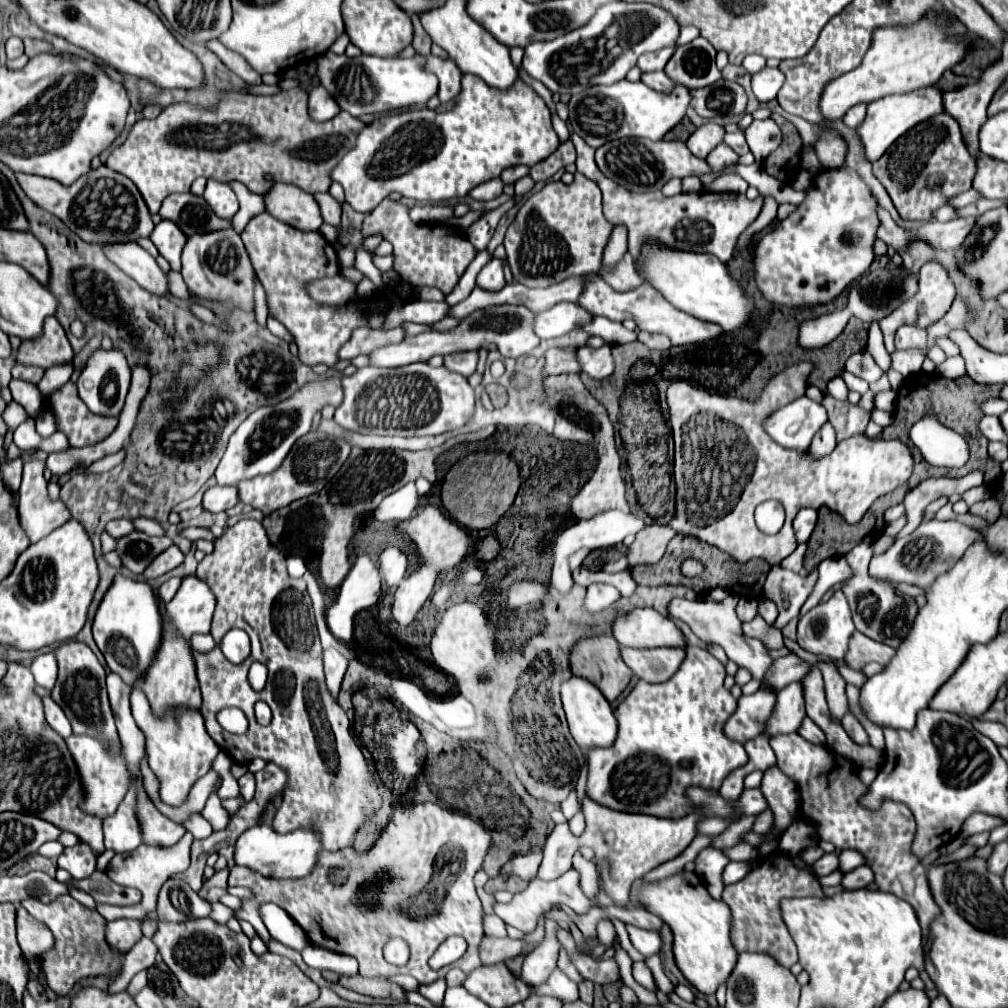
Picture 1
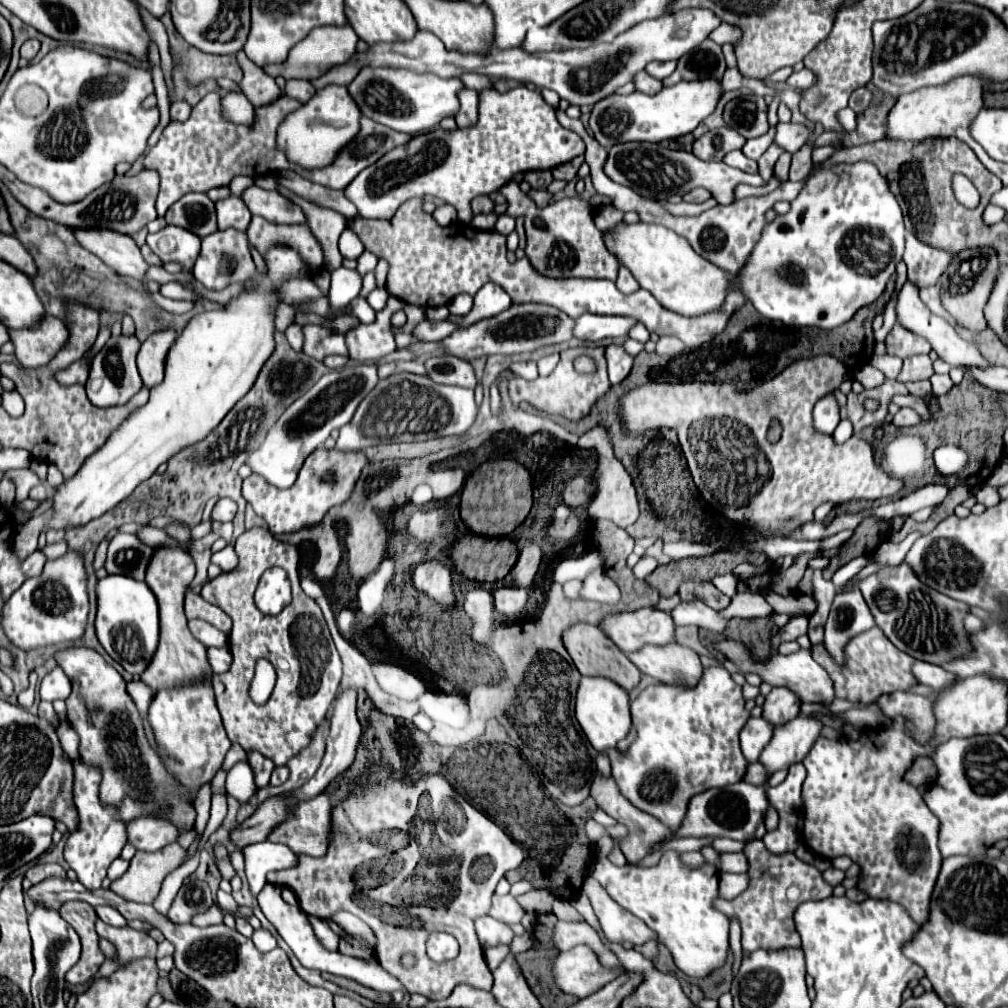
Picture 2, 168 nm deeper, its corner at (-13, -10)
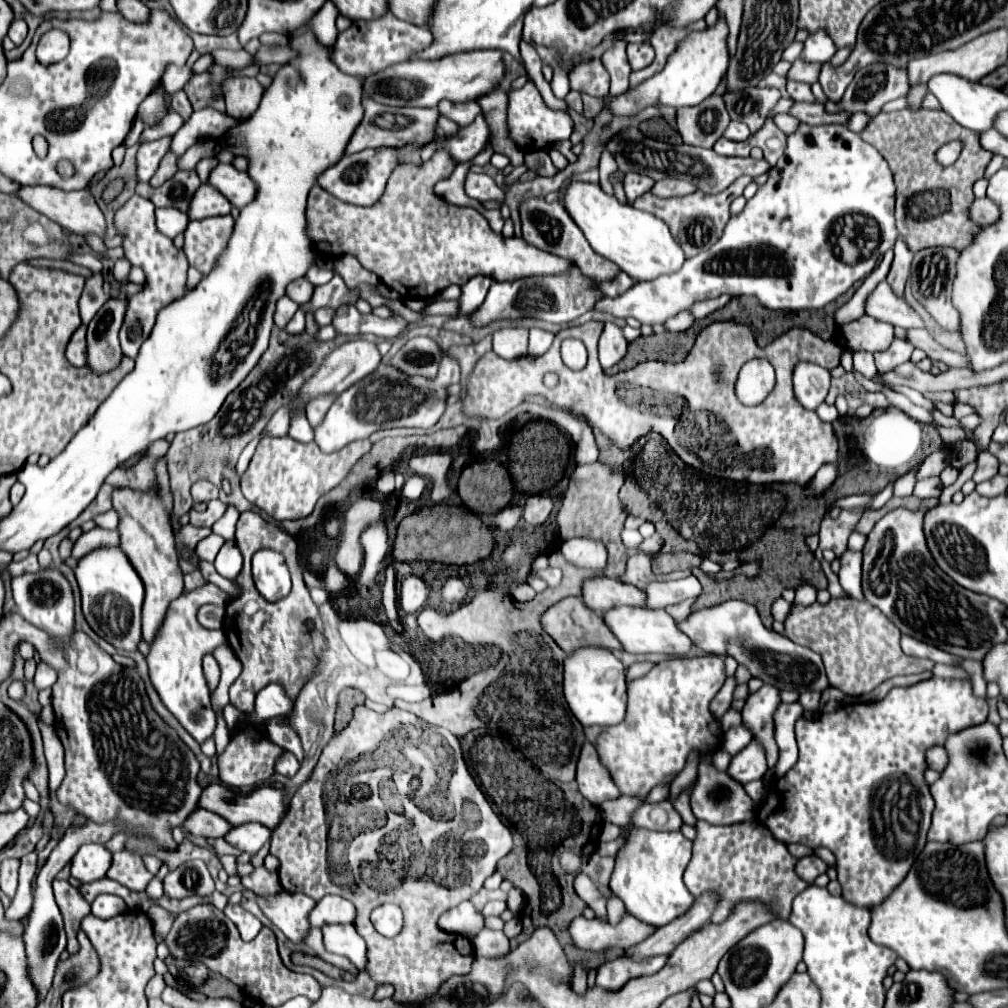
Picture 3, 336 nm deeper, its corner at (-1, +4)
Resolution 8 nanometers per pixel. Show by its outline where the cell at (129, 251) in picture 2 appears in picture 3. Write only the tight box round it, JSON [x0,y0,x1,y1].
[16,185,106,237]

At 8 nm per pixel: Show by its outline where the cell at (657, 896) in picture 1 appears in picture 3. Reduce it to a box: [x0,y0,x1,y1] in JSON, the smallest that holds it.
[610,823,694,927]

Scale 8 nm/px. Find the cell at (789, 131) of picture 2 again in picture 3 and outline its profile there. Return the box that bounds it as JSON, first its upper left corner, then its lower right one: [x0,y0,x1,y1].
[790,103,850,125]

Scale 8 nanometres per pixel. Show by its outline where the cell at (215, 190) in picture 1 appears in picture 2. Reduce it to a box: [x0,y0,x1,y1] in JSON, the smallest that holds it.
[216,197,250,231]

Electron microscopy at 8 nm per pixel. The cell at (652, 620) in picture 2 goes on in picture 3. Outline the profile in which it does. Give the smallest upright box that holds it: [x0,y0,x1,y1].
[582,577,646,615]

